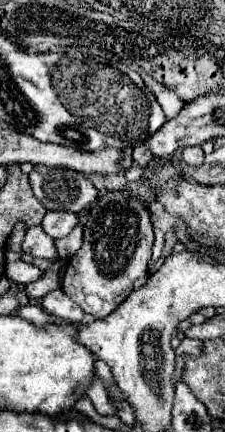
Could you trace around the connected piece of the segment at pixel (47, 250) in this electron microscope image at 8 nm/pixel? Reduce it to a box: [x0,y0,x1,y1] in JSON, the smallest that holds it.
[22,225,56,259]

